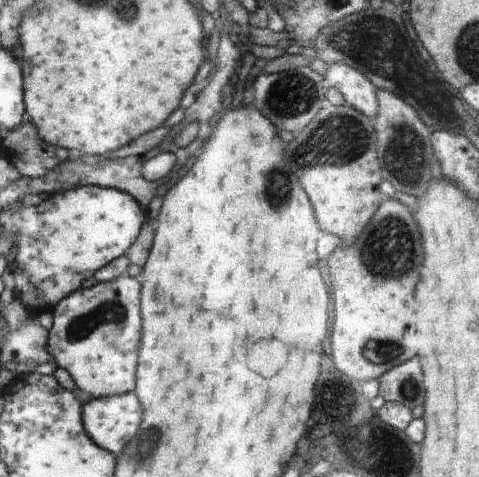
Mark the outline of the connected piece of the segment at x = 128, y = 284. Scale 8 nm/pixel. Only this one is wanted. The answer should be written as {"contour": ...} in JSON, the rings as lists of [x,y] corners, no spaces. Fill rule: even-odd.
{"contour":[[[123,275],[110,282],[98,282],[90,288],[79,288],[52,307],[53,325],[48,331],[50,352],[57,367],[71,375],[78,391],[92,398],[109,398],[134,391],[142,336],[140,289],[140,283],[134,277]]]}

